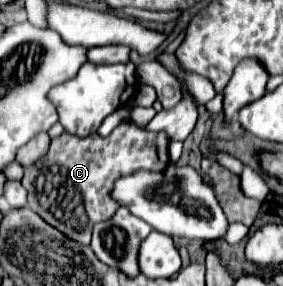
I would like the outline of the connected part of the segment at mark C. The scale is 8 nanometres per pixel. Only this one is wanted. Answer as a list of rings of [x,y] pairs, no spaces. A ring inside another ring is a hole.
[[[123,121],[111,131],[109,137],[93,133],[81,139],[61,133],[51,139],[49,151],[41,159],[25,167],[21,183],[27,189],[27,207],[69,239],[89,245],[93,225],[109,219],[119,207],[109,195],[111,183],[119,175],[129,175],[135,169],[163,171],[169,163],[167,147],[169,139],[165,131],[147,131],[133,121]]]

